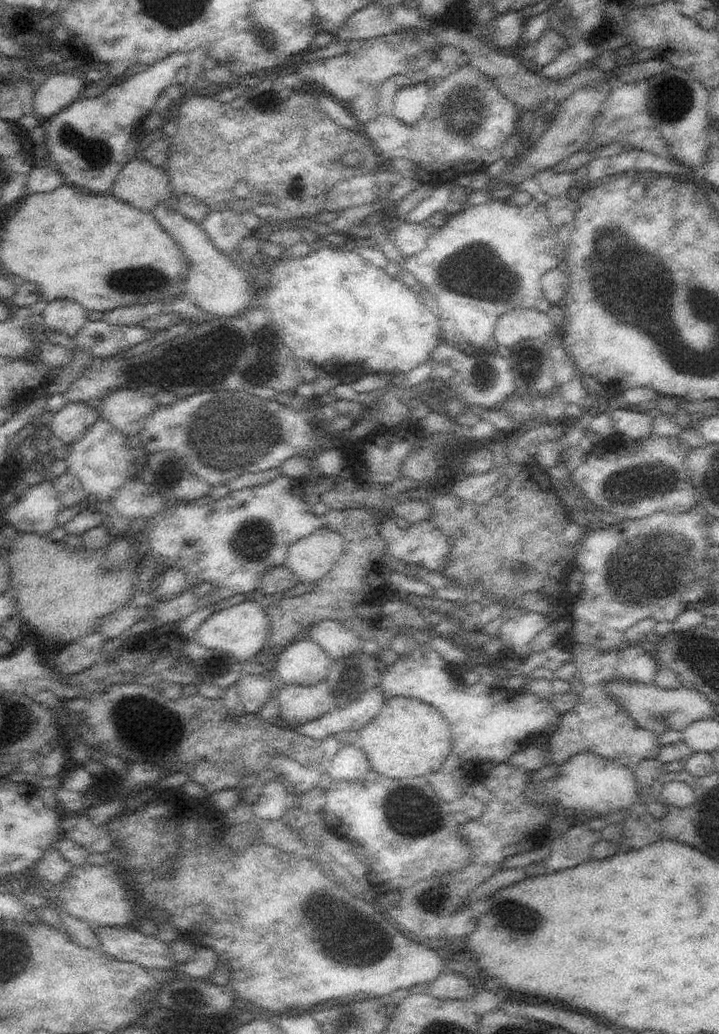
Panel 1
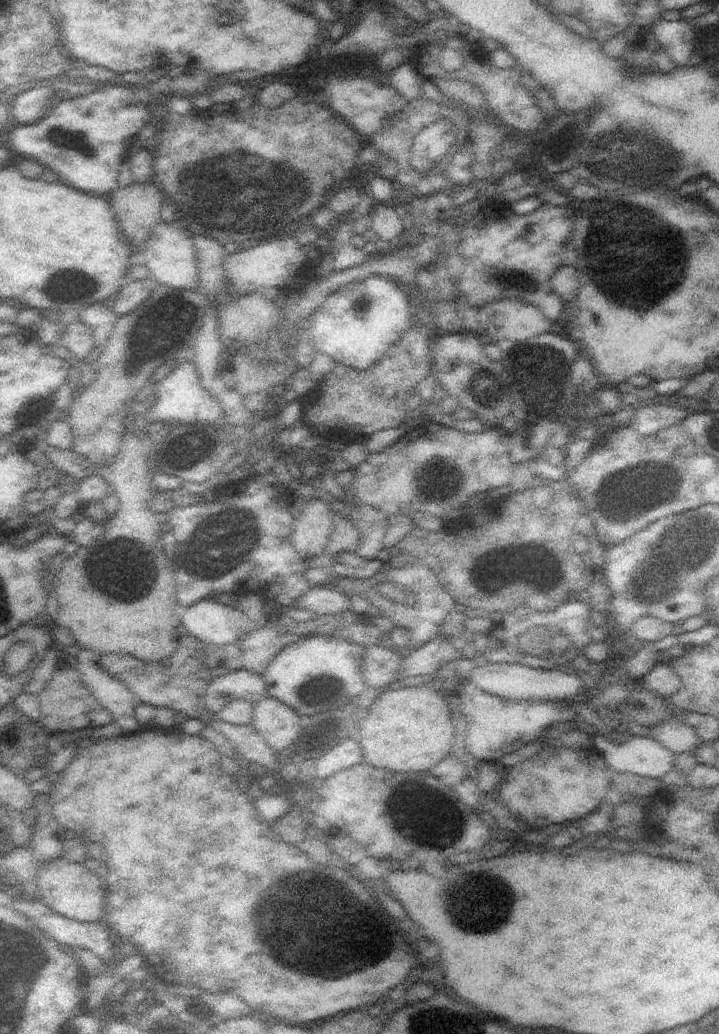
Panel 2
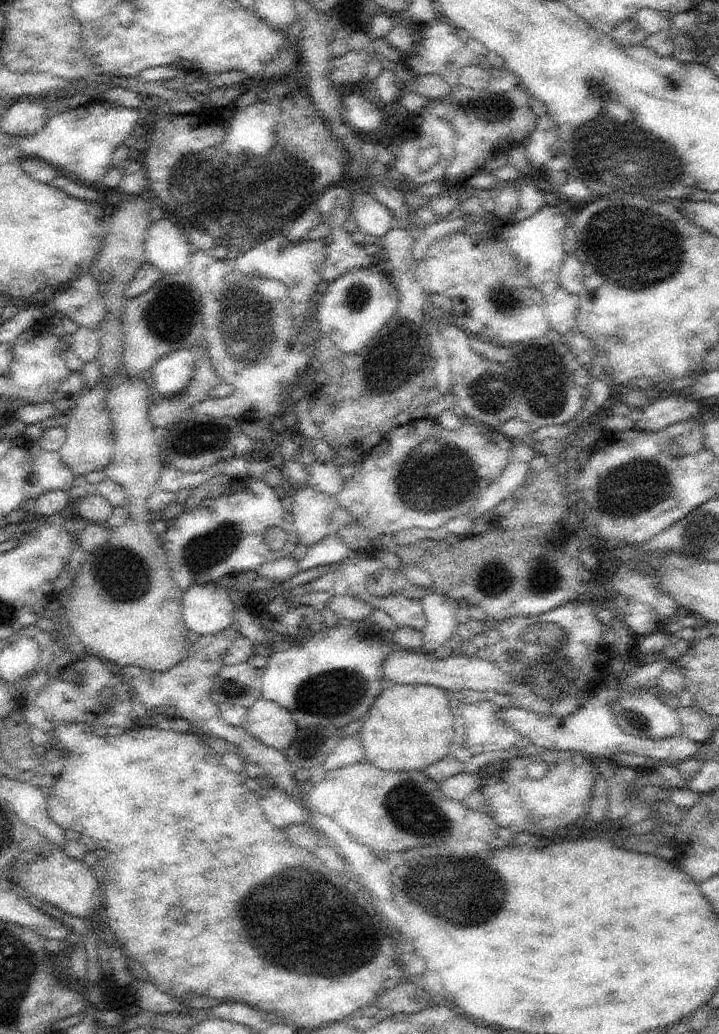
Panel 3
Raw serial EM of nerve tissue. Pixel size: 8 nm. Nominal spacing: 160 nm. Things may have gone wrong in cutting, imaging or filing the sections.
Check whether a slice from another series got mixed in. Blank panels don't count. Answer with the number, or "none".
none

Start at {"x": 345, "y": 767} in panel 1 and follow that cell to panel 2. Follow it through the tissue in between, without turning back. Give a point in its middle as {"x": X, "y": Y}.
{"x": 347, "y": 754}

